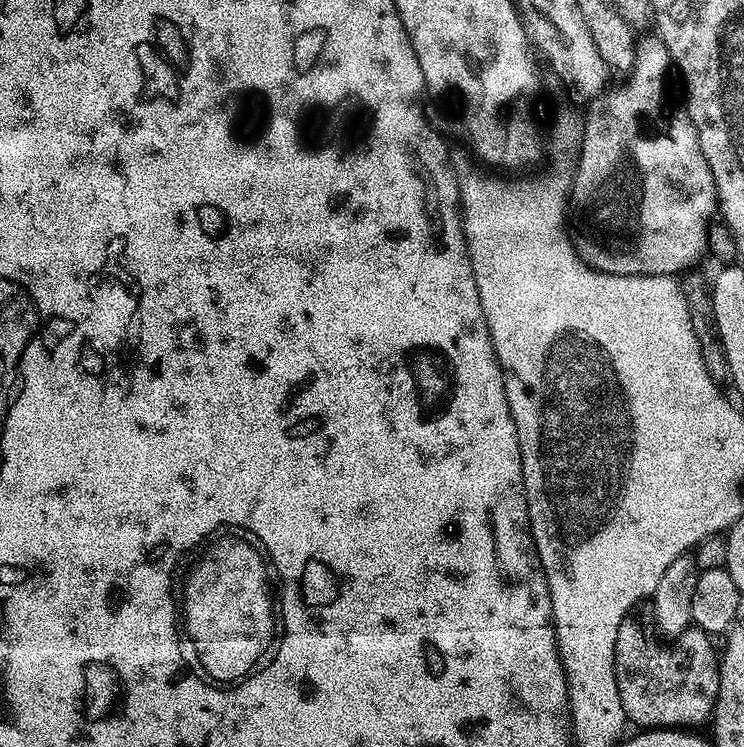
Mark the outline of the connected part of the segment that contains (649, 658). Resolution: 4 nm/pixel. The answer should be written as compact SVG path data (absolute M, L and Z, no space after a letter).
M635 618L624 620L618 630L616 677L625 717L644 730L684 730L687 724L707 725L716 711L720 681L720 656L717 645L712 645L713 637L690 626L671 641L672 648L663 648L661 641L652 636Z

